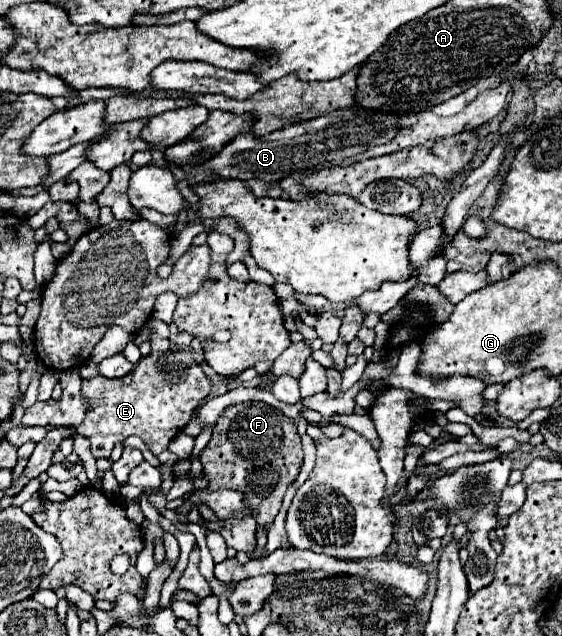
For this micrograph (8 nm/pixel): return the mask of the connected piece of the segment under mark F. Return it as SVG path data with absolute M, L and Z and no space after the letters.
M246 401L224 409L212 431L212 439L202 449L198 459L202 463L202 475L208 481L204 491L218 491L220 487L242 491L242 495L246 495L246 507L250 507L250 515L258 519L256 531L260 531L272 525L274 517L280 511L286 489L294 483L302 467L302 445L300 445L300 435L296 433L296 423L292 419L288 419L284 413L262 401Z

